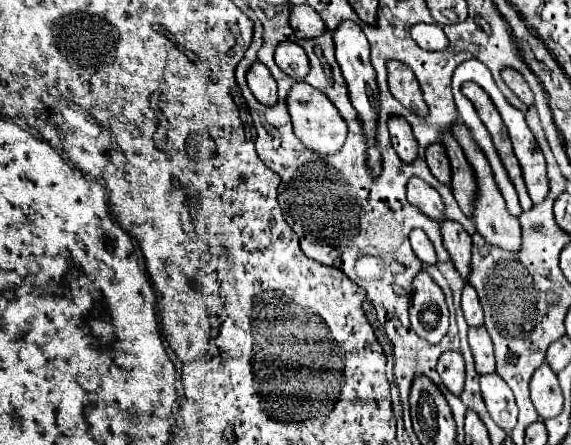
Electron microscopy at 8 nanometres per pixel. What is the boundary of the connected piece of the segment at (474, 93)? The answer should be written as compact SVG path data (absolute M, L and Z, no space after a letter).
M463 83L461 91L475 105L481 121L485 123L487 131L491 133L495 149L497 149L497 153L499 153L499 157L501 157L501 161L503 161L503 165L505 165L505 169L507 169L507 173L509 173L509 177L511 177L511 181L513 181L513 185L515 185L515 189L519 193L521 207L523 207L523 211L529 211L533 203L531 203L529 193L525 189L525 181L521 179L521 167L519 167L519 161L517 161L517 157L513 153L511 139L507 135L507 129L505 129L505 125L501 121L499 111L491 103L489 95L477 83Z

